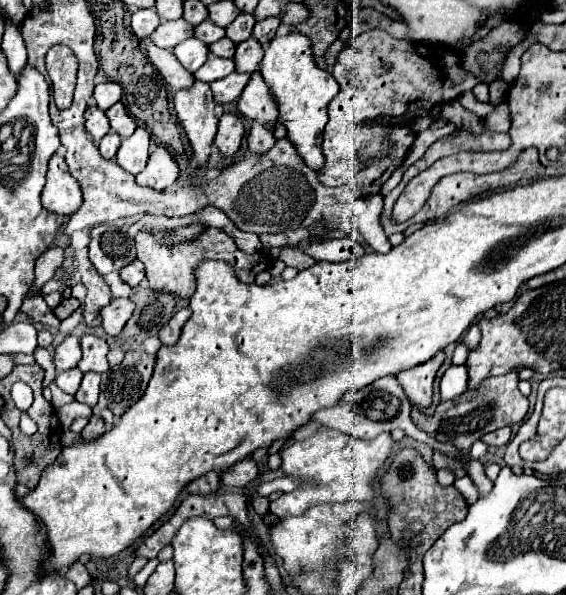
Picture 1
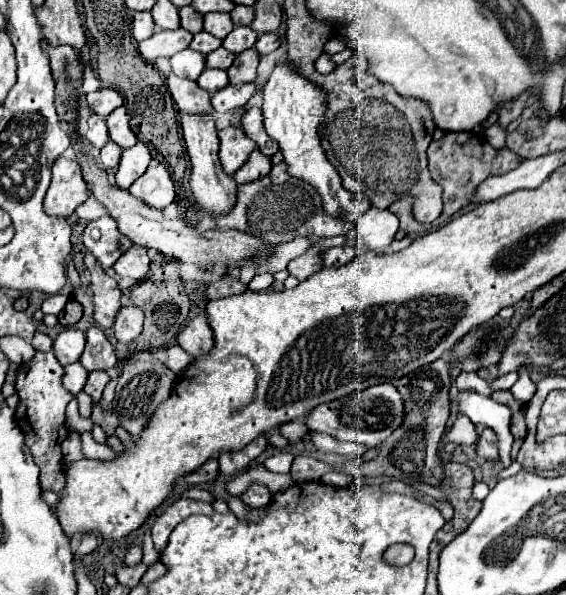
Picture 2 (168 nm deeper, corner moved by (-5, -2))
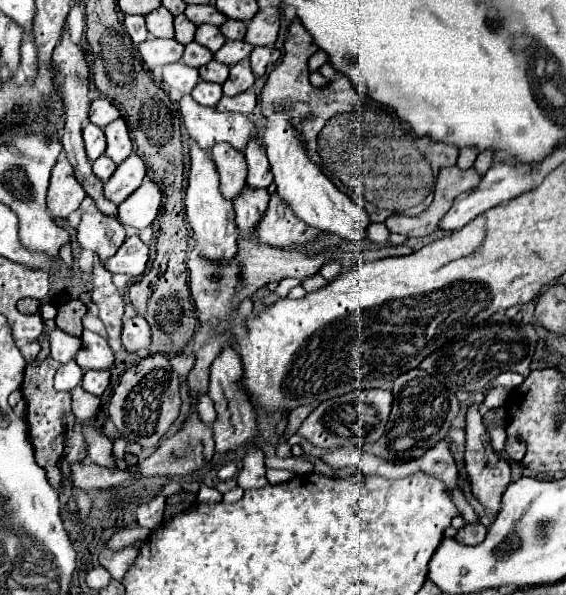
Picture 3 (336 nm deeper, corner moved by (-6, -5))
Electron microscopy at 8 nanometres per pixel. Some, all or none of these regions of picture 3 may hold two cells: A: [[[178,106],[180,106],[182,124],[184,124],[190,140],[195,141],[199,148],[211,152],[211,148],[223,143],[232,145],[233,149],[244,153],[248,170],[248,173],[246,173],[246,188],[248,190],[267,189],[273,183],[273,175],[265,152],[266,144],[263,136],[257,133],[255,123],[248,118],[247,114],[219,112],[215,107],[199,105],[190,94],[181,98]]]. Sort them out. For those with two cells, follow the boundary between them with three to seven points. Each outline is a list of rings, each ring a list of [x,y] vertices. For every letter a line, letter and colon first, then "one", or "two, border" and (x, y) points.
A: two, border (264, 149), (252, 139), (245, 146), (244, 154)

